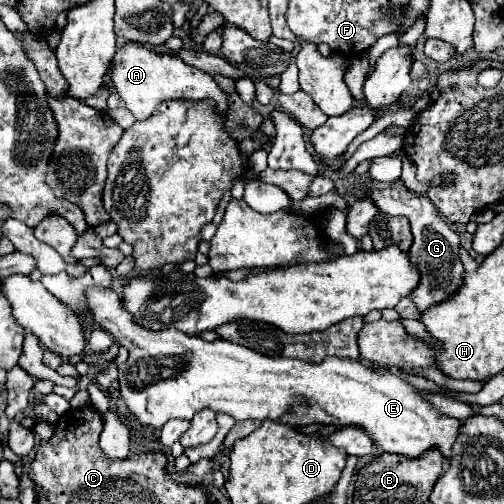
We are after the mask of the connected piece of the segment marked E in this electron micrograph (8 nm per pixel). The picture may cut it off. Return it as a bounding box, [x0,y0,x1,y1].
[86,286,462,458]

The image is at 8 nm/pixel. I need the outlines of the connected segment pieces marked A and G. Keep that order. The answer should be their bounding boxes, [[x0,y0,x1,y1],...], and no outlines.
[[112,42,228,120],[352,182,464,312]]

